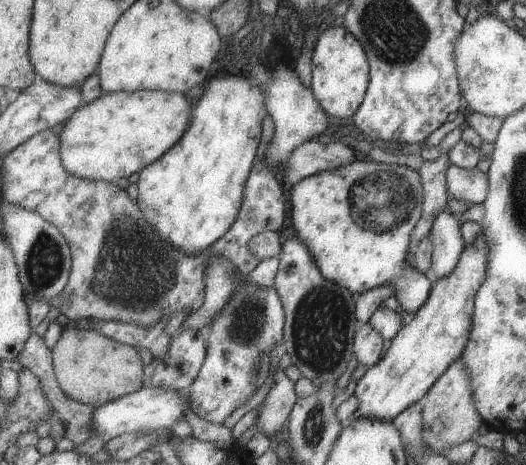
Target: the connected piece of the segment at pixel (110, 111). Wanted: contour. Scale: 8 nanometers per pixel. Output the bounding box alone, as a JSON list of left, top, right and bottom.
[57,90,192,183]

